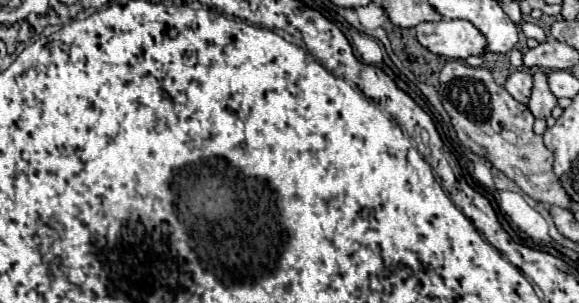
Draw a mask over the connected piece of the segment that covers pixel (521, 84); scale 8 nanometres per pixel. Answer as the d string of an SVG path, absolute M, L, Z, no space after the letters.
M526 69L514 71L514 73L506 79L504 87L506 87L506 91L508 91L516 101L520 101L520 103L526 105L528 99L530 99L530 91L532 91L532 73L526 71Z

